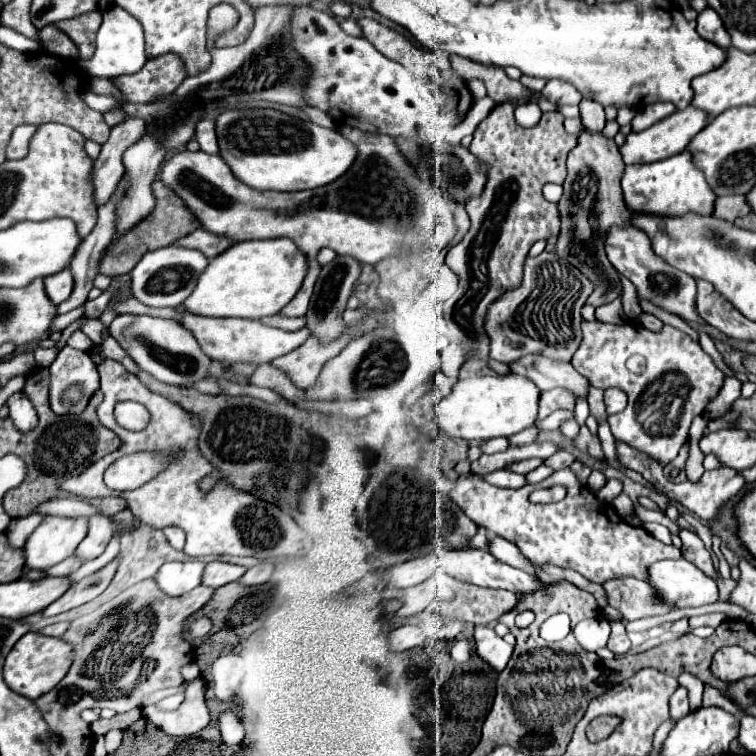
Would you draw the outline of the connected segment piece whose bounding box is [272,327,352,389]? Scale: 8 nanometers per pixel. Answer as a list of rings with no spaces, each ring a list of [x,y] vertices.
[[[350,327],[346,331],[346,335],[342,335],[342,339],[336,339],[334,343],[326,343],[326,347],[318,347],[318,343],[314,343],[314,339],[308,339],[298,349],[294,349],[282,357],[276,357],[272,361],[272,365],[276,369],[284,371],[296,387],[306,389],[306,387],[312,387],[316,383],[322,367],[332,357],[336,357],[350,341],[352,341]]]

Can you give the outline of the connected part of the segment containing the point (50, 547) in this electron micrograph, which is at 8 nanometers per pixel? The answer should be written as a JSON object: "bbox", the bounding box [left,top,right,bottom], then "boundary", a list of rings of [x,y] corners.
{"bbox":[24,515,88,569],"boundary":[[[48,515],[24,545],[28,569],[50,569],[74,555],[80,541],[86,537],[88,519],[66,519]]]}

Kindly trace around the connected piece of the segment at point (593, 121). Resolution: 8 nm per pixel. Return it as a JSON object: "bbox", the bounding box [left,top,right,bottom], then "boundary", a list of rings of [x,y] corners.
{"bbox":[580,99,606,129],"boundary":[[[582,99],[580,101],[580,117],[582,121],[590,127],[590,129],[600,129],[606,123],[606,113],[604,113],[604,105],[590,101],[590,99]]]}

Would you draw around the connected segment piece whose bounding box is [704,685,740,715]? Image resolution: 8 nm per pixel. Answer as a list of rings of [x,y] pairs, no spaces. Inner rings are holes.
[[[710,685],[704,687],[704,705],[706,705],[706,707],[720,707],[720,709],[732,713],[732,715],[740,715],[740,709],[734,707],[734,703],[730,703],[726,697],[720,695],[718,689],[714,689],[714,687],[710,687]]]

